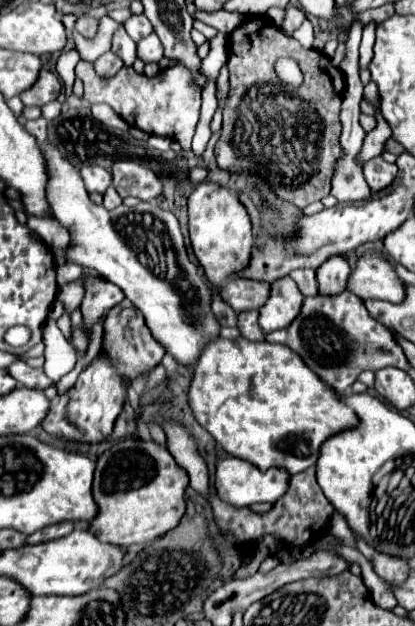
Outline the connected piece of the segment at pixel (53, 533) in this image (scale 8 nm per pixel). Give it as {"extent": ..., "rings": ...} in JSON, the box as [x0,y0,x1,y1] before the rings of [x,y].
{"extent":[26,523,74,543],"rings":[[[56,523],[56,525],[44,527],[42,531],[32,533],[32,535],[26,539],[26,543],[42,543],[42,541],[60,539],[60,537],[66,537],[68,533],[72,533],[72,529],[74,529],[74,523]]]}

